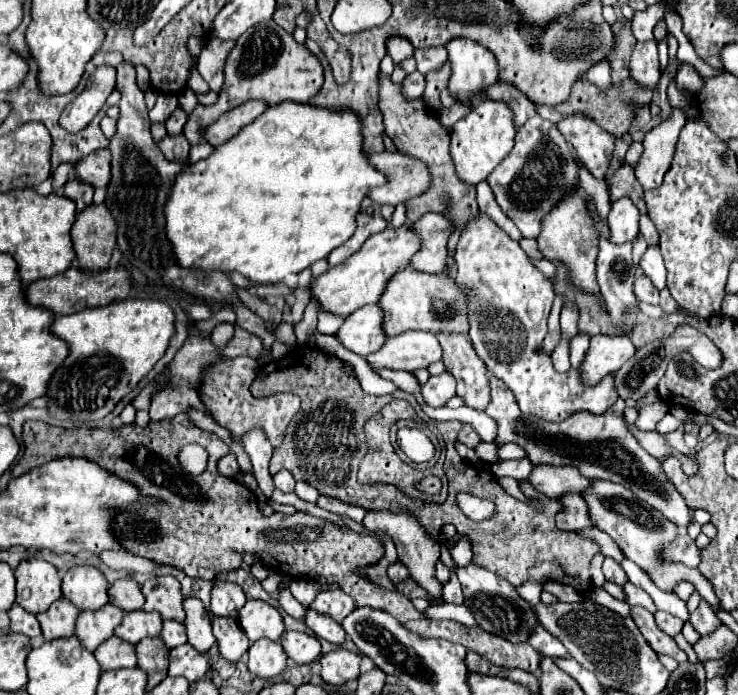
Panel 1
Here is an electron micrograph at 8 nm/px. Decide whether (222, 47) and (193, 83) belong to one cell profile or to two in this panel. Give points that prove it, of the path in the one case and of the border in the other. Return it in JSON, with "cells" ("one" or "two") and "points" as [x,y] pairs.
{"cells":"two","points":[[196,65],[198,71],[200,72],[200,75],[202,75],[204,81],[206,81],[206,83],[208,83],[208,85],[210,86],[210,91]]}

